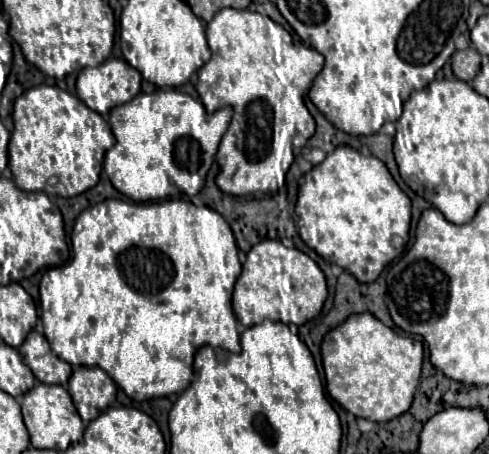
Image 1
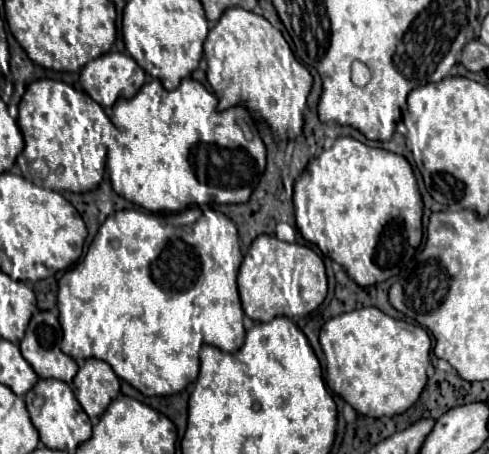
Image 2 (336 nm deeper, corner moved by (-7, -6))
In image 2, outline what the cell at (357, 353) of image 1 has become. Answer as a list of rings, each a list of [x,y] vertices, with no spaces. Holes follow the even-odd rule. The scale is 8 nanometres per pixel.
[[[365,307],[329,319],[319,339],[327,359],[327,385],[361,415],[401,415],[419,399],[431,353],[431,337],[423,327],[393,319],[377,307]]]

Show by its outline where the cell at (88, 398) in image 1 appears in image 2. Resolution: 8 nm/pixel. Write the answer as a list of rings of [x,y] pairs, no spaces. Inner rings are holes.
[[[87,359],[73,379],[73,393],[89,417],[99,417],[119,395],[119,377],[99,359]]]

